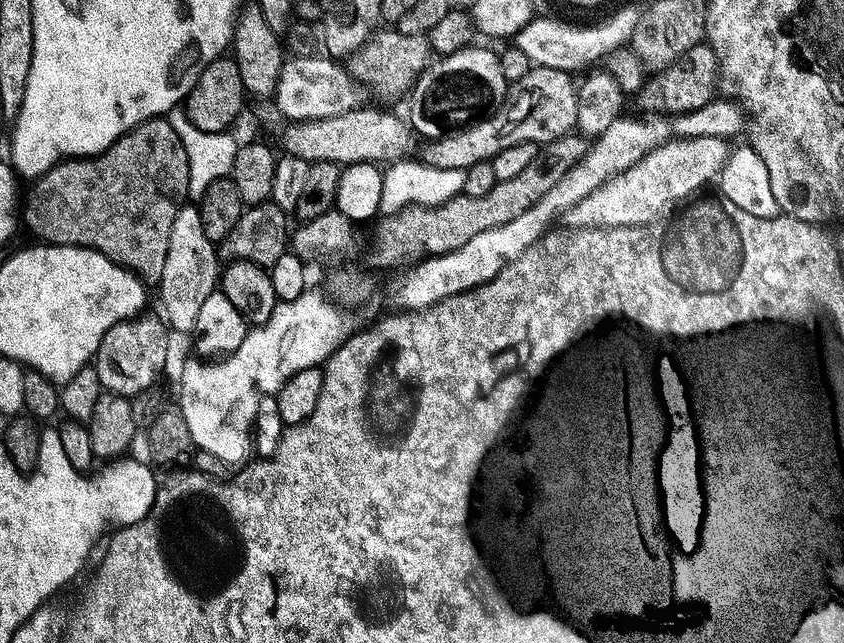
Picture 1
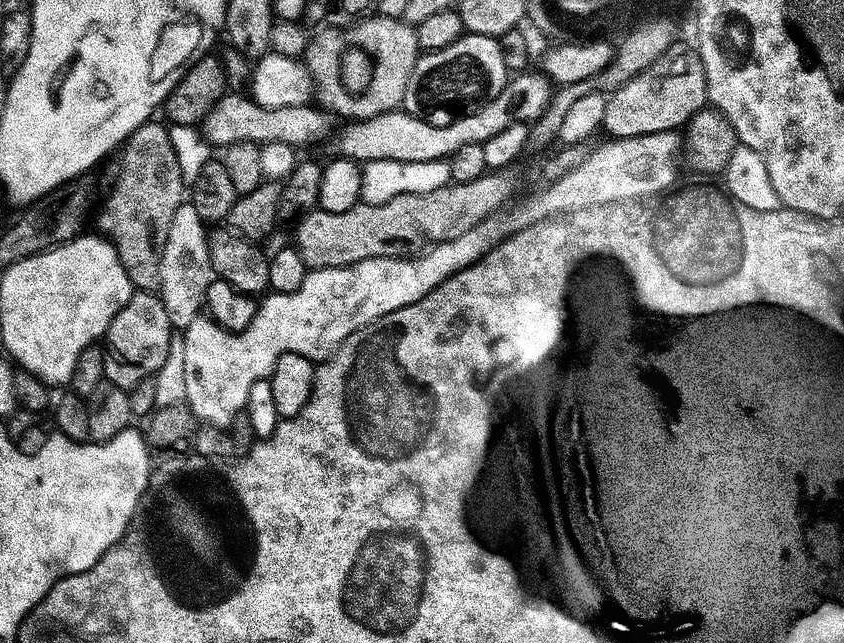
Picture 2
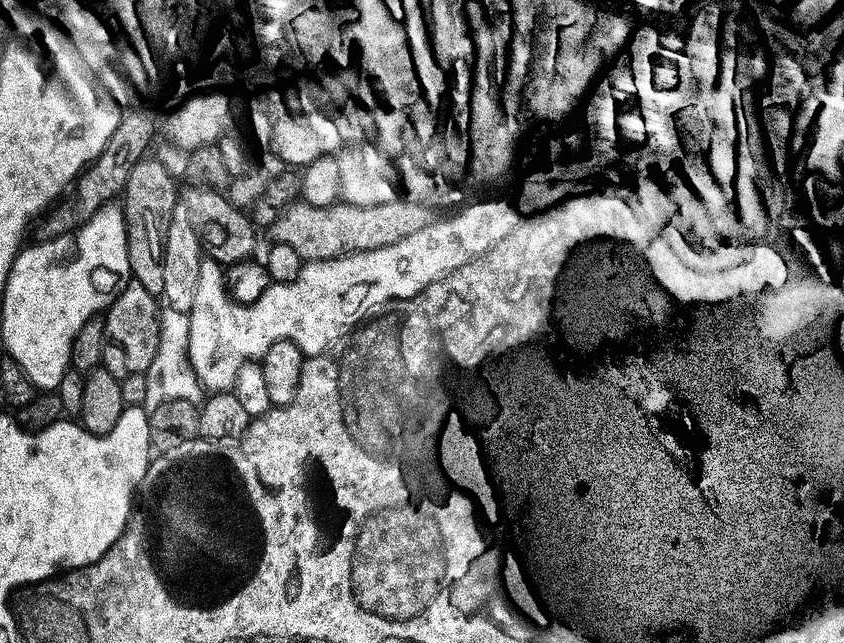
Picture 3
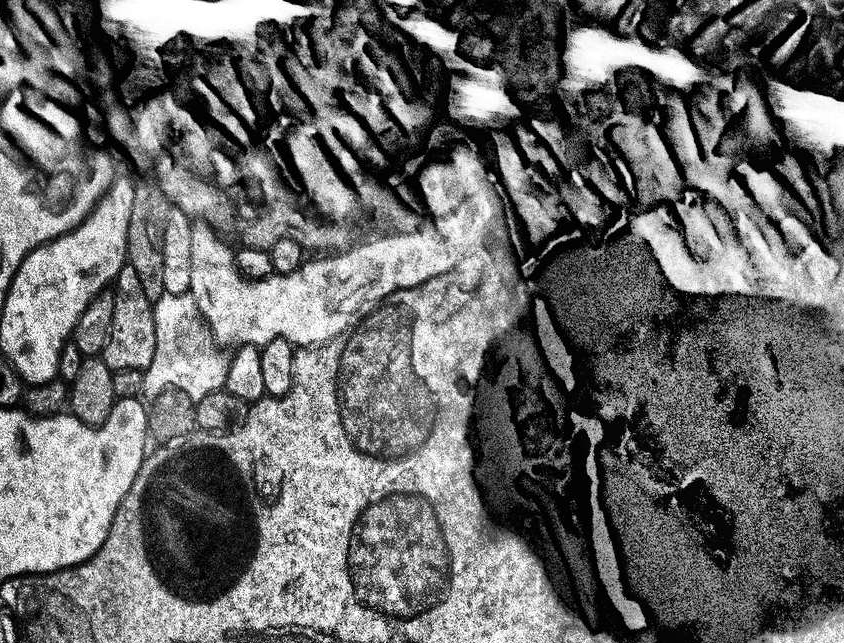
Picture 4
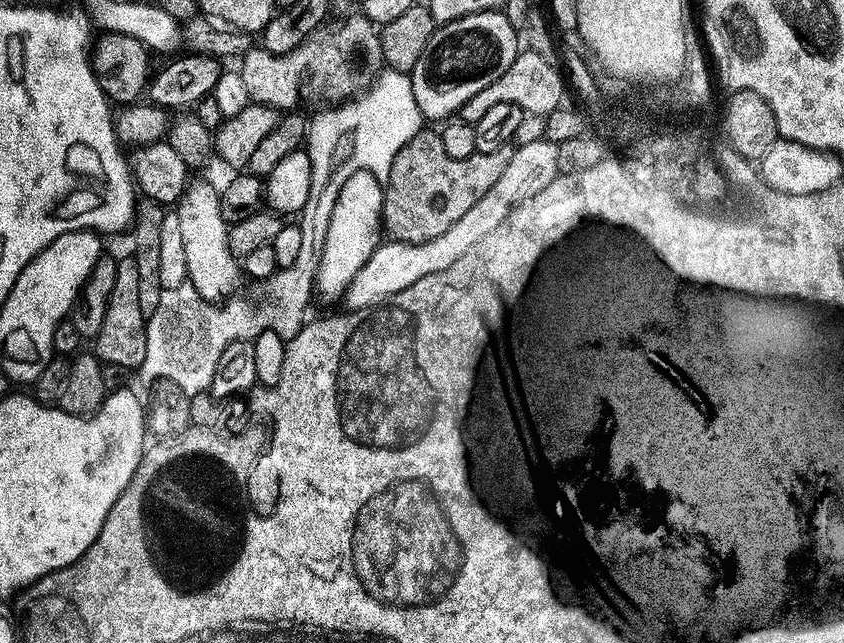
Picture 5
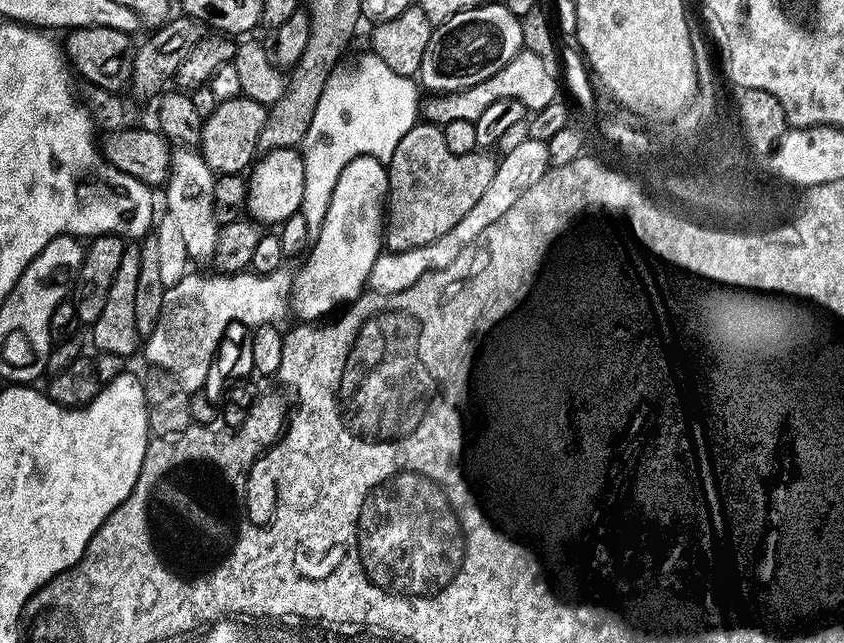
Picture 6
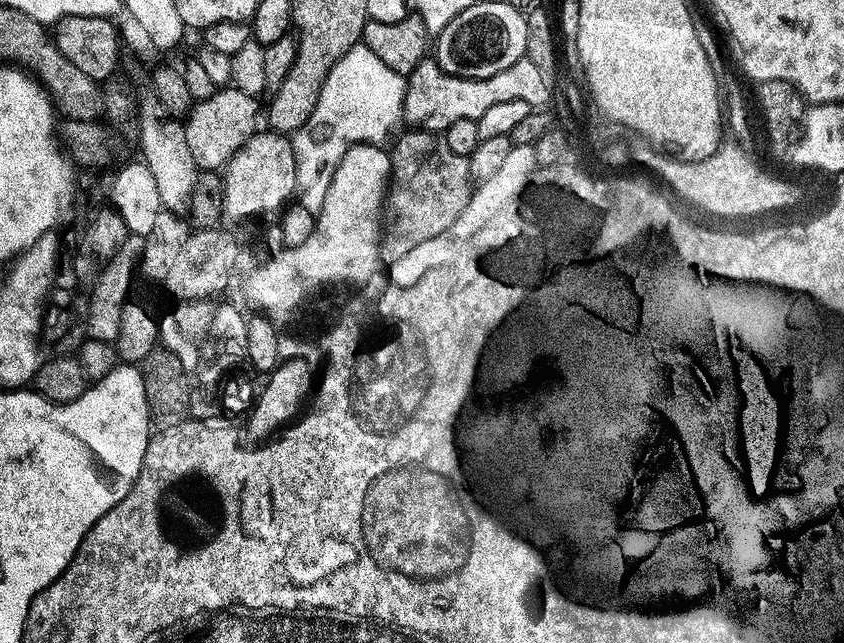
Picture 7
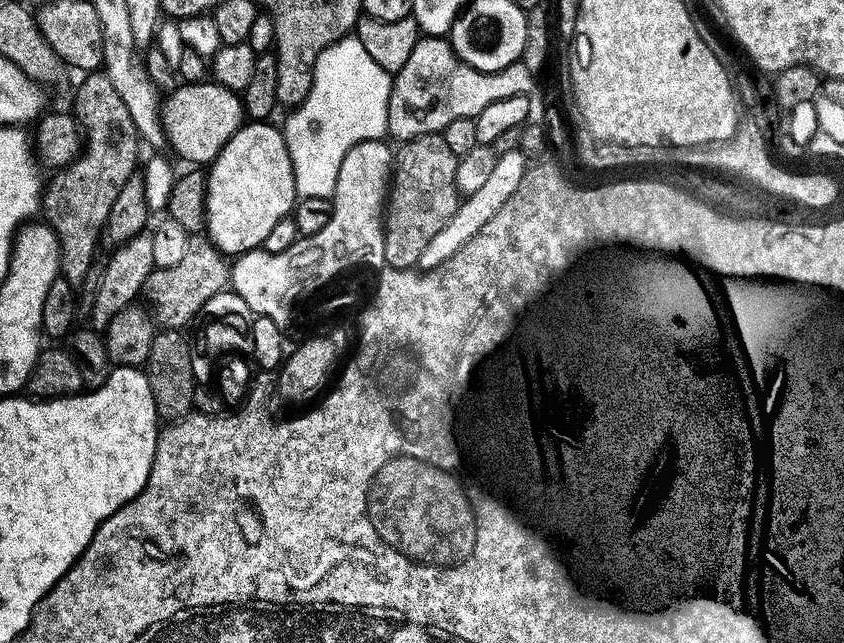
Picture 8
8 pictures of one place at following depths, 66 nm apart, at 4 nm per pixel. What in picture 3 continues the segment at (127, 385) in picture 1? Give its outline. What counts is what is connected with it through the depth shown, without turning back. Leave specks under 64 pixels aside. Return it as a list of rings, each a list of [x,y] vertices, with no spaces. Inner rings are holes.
[[[133,282],[126,286],[126,290],[122,290],[106,313],[108,345],[102,367],[107,372],[124,381],[131,375],[142,375],[151,370],[158,357],[159,339],[162,338],[161,311],[161,301],[150,294],[146,286]]]

